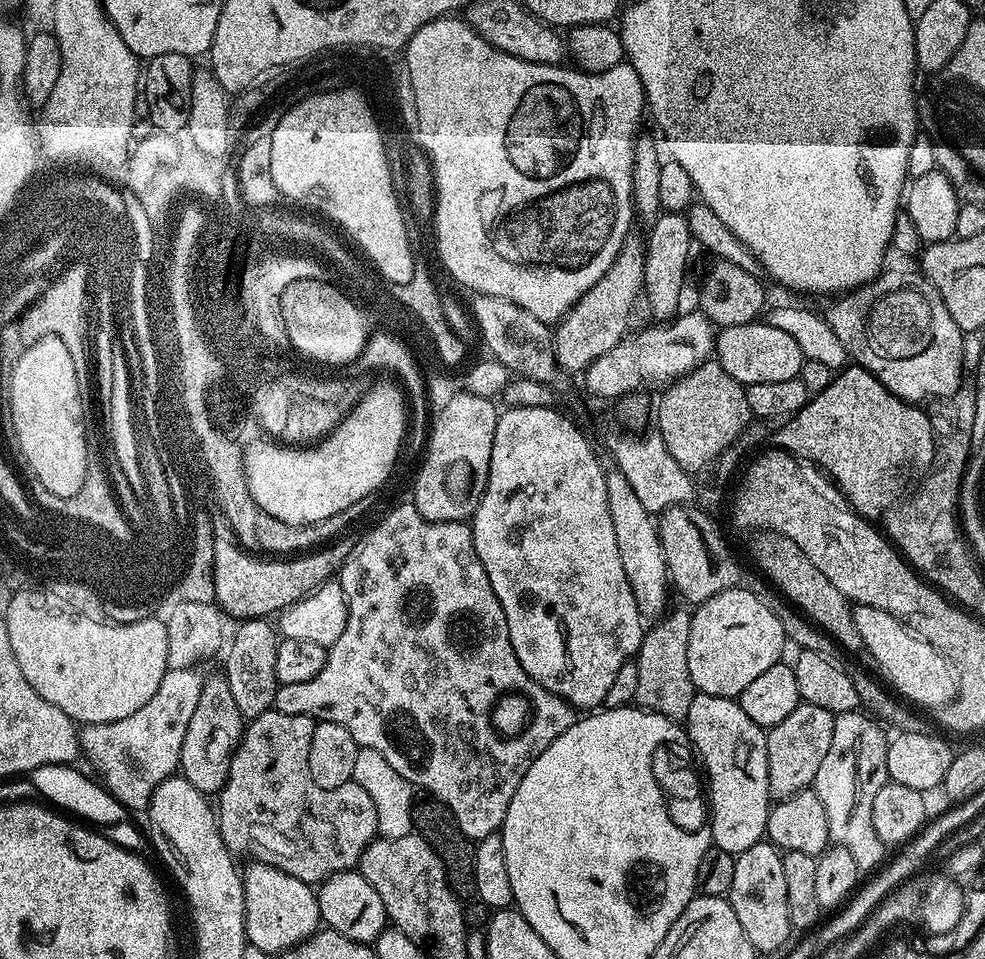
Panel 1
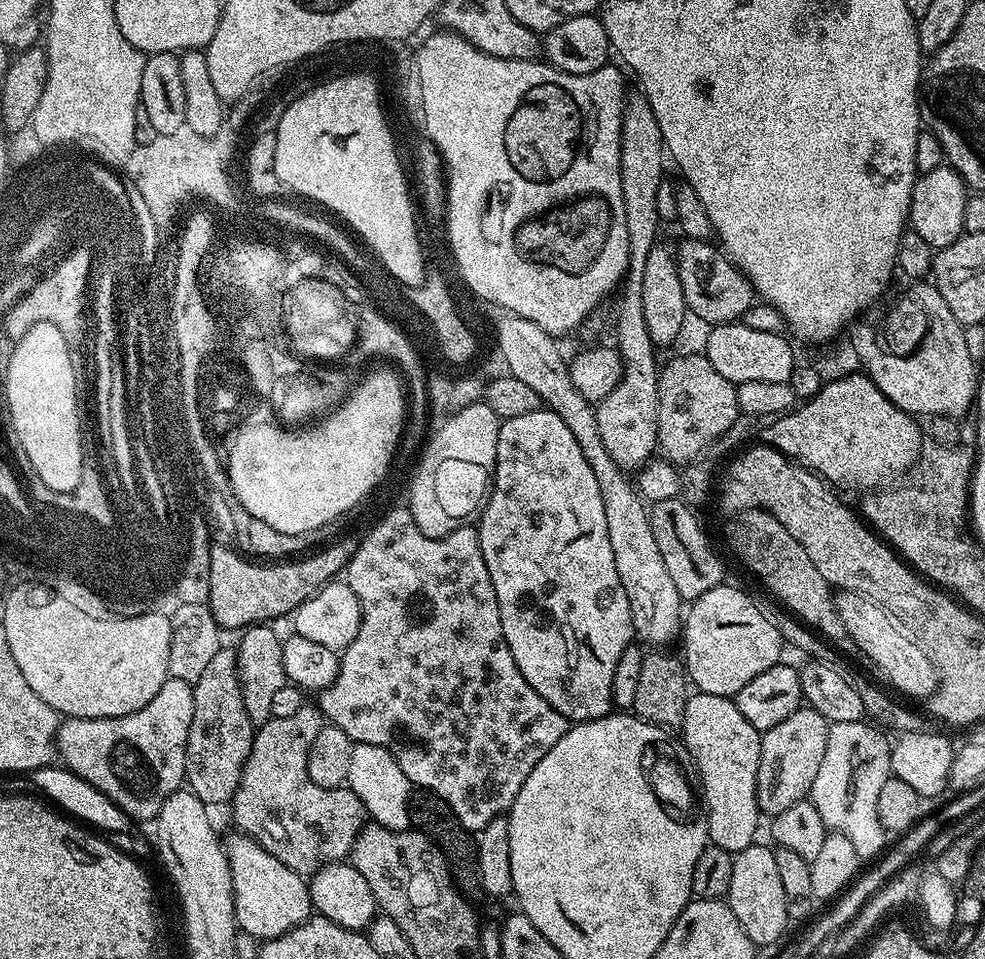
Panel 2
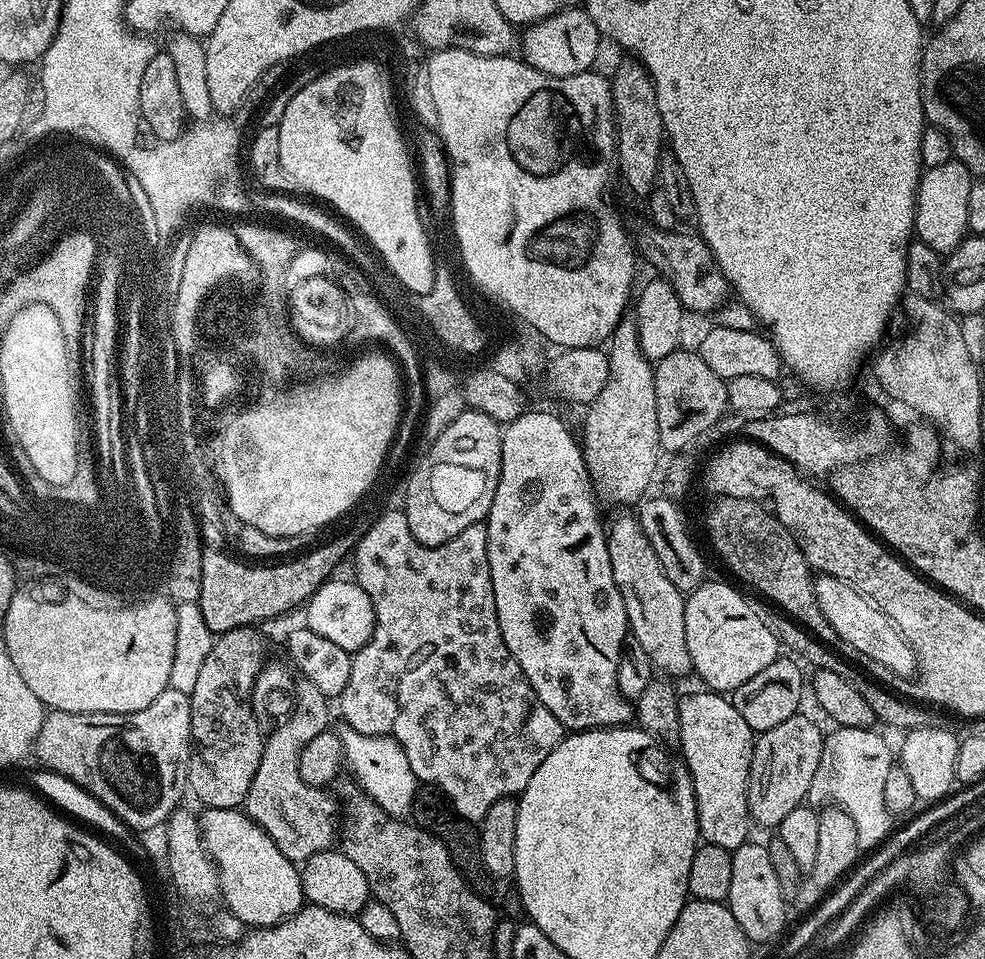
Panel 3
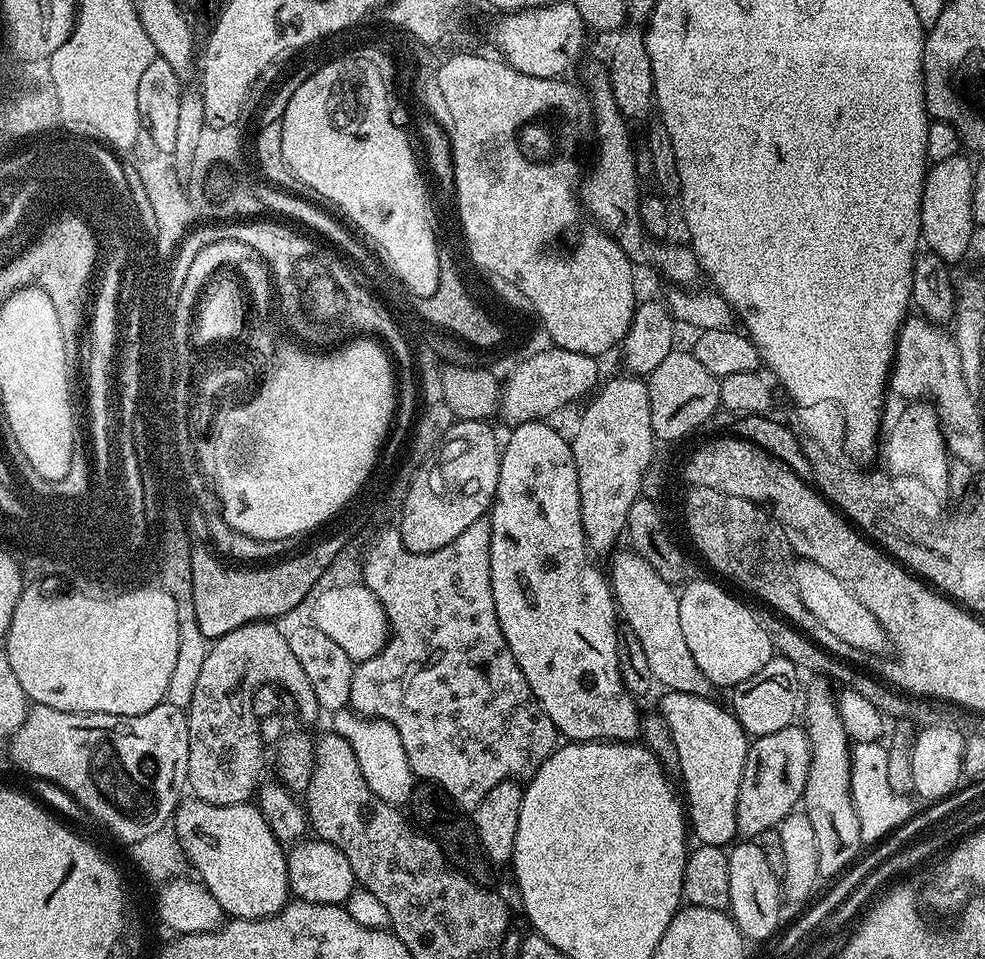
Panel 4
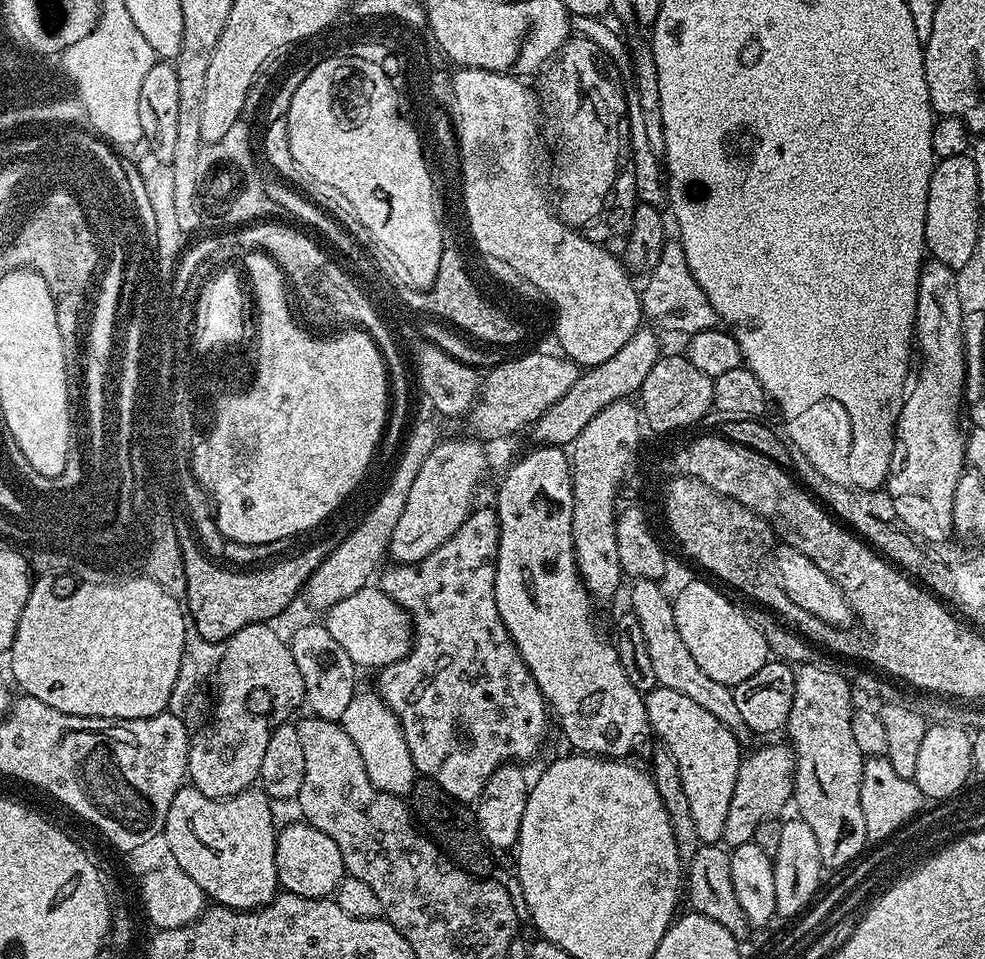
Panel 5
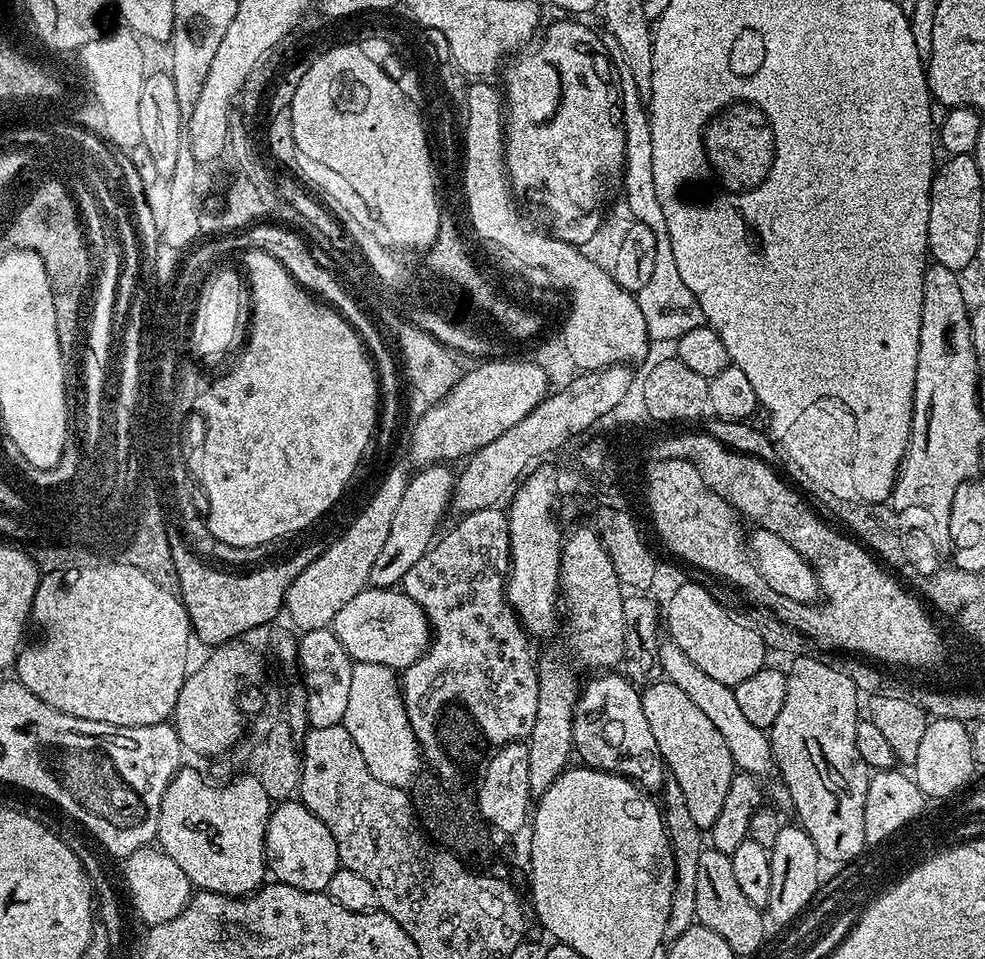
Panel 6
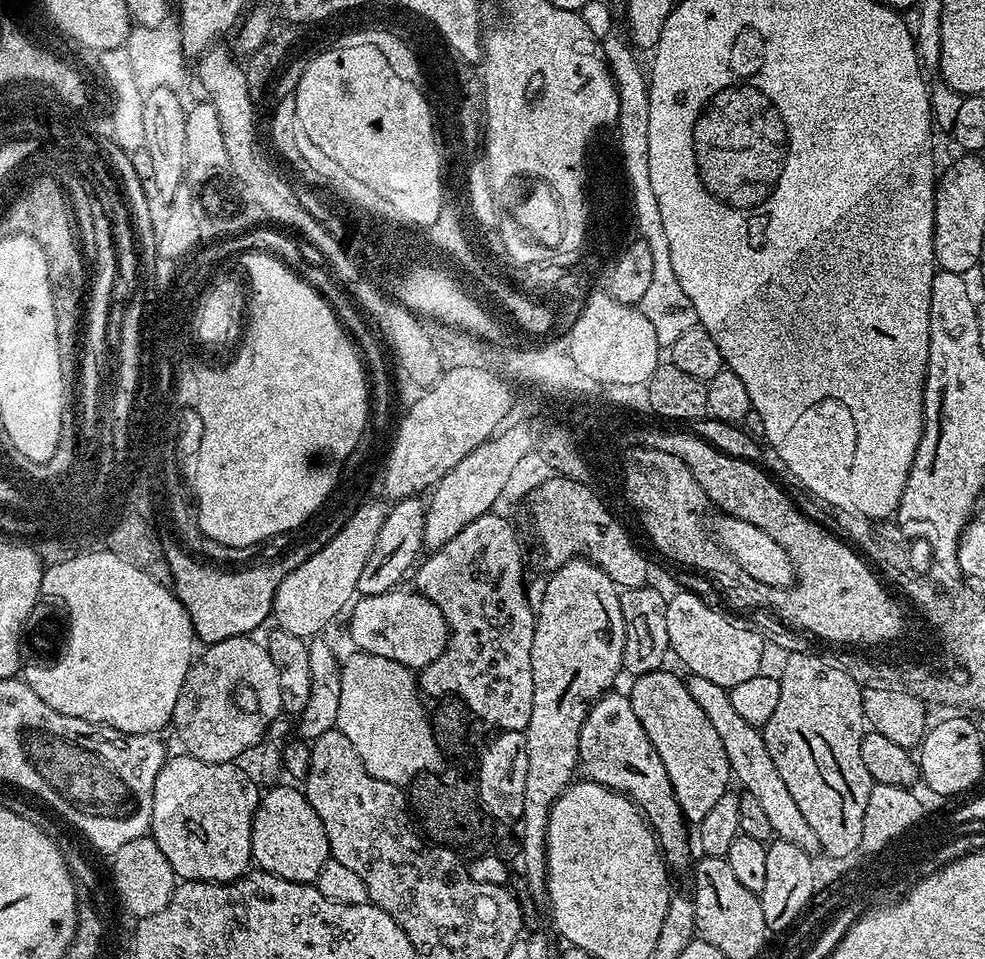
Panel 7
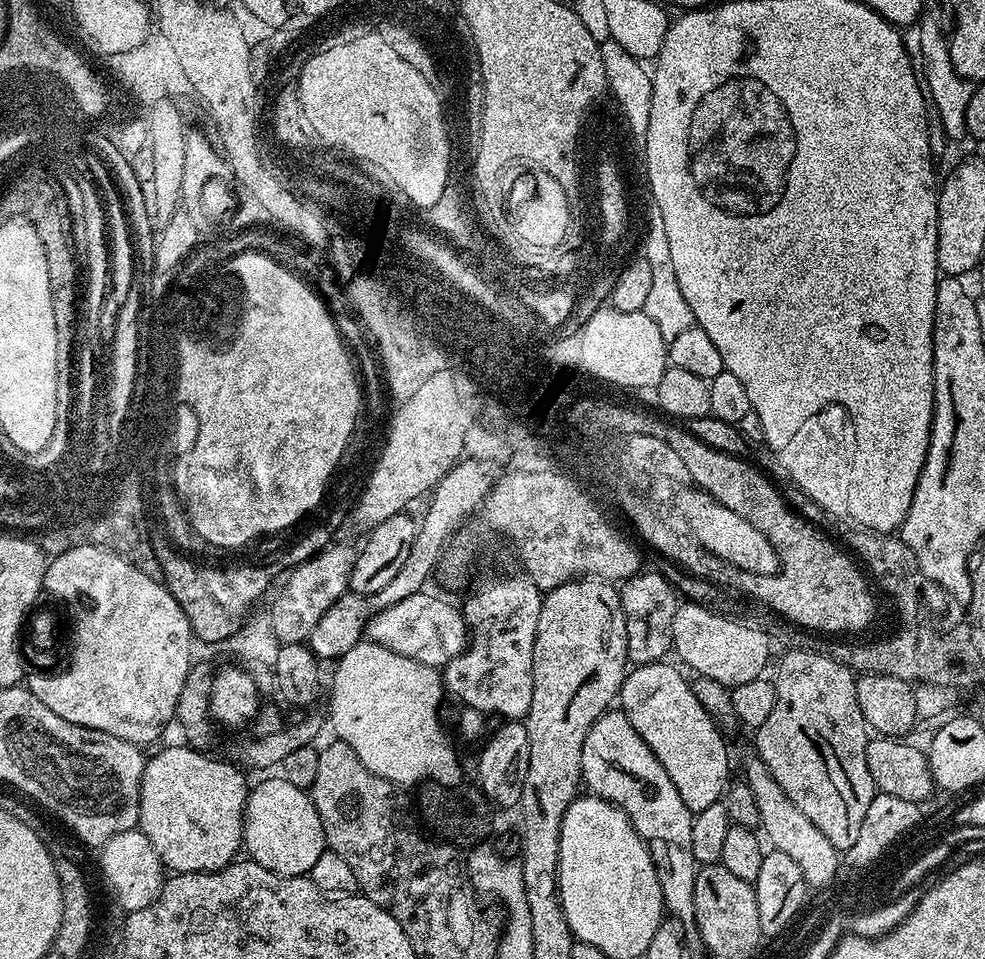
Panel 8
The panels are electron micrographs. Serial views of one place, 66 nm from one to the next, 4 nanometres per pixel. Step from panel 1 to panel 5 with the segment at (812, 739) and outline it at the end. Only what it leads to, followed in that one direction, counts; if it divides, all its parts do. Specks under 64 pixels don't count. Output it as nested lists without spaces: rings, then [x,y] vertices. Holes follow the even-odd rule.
[[[764,742],[764,745],[761,748],[756,748],[752,753],[745,755],[743,759],[740,761],[740,765],[738,766],[738,774],[736,775],[736,781],[734,782],[734,794],[730,797],[730,810],[726,813],[726,824],[724,830],[724,838],[723,843],[727,845],[729,849],[737,848],[738,846],[742,846],[743,844],[753,843],[754,840],[754,832],[756,831],[758,824],[760,822],[766,822],[767,819],[772,817],[779,817],[781,815],[783,808],[787,806],[789,807],[790,801],[794,796],[794,785],[796,783],[796,756],[792,753],[791,747],[787,743],[784,744],[768,744],[772,742]]]

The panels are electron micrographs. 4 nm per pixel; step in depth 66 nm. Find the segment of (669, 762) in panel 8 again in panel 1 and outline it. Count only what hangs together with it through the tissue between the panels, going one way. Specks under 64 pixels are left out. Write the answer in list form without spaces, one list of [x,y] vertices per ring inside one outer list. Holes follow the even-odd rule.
[[[701,692],[690,702],[686,731],[695,755],[696,752],[700,755],[708,771],[706,796],[708,792],[713,845],[733,854],[750,850],[750,846],[765,839],[768,826],[770,797],[765,729],[750,722],[746,710],[733,697]]]

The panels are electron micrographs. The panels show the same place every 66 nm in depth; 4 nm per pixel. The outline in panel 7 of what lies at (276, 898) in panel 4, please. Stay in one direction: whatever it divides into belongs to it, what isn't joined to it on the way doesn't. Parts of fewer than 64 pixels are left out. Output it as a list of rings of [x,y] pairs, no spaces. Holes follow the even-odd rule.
[[[185,754],[169,755],[162,770],[158,770],[158,778],[154,778],[150,837],[181,881],[213,880],[216,884],[228,884],[245,875],[253,863],[252,823],[261,799],[261,789],[240,769],[239,763],[211,764]]]

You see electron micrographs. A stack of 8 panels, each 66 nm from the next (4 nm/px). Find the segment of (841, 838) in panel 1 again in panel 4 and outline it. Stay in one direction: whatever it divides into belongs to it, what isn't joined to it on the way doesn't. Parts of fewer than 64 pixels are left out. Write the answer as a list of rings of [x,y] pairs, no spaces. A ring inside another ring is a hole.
[[[880,742],[853,743],[850,748],[851,772],[848,775],[848,790],[852,795],[852,806],[860,823],[860,838],[865,845],[871,846],[884,839],[899,824],[905,824],[910,809],[903,795],[893,792],[888,782],[888,748]]]

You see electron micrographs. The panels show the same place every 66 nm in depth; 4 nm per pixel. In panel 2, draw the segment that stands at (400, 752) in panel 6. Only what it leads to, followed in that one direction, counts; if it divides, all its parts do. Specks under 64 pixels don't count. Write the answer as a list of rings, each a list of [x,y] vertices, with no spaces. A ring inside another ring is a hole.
[[[353,743],[346,786],[362,802],[371,823],[386,826],[386,830],[407,832],[410,828],[409,805],[414,796],[414,785],[402,774],[402,766],[382,746]]]

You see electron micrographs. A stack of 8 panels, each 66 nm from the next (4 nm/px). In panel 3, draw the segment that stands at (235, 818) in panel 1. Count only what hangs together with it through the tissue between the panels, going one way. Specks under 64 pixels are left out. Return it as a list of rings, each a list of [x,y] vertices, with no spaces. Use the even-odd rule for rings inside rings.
[[[300,678],[295,681],[294,684],[294,711],[290,713],[290,715],[285,716],[283,720],[279,721],[275,725],[276,729],[273,730],[272,733],[270,731],[267,733],[264,749],[261,754],[261,762],[258,764],[257,773],[254,774],[253,781],[250,784],[249,793],[246,794],[245,800],[243,802],[243,807],[246,809],[249,818],[253,820],[253,822],[260,827],[262,830],[266,830],[266,834],[270,834],[270,838],[274,842],[274,846],[278,846],[278,850],[282,850],[282,854],[286,854],[286,858],[293,862],[303,862],[305,860],[310,859],[314,854],[318,854],[319,852],[329,851],[333,847],[332,843],[337,843],[338,840],[338,800],[331,796],[331,791],[325,790],[323,788],[312,788],[308,785],[302,778],[302,774],[300,773],[300,755],[302,754],[302,750],[305,746],[310,742],[310,738],[314,738],[320,732],[329,731],[330,724],[328,724],[328,719],[331,718],[332,712],[328,709],[328,704],[330,704],[329,697],[324,696],[322,694],[322,690],[318,690],[318,686],[314,686],[314,682],[310,682],[309,680]]]

